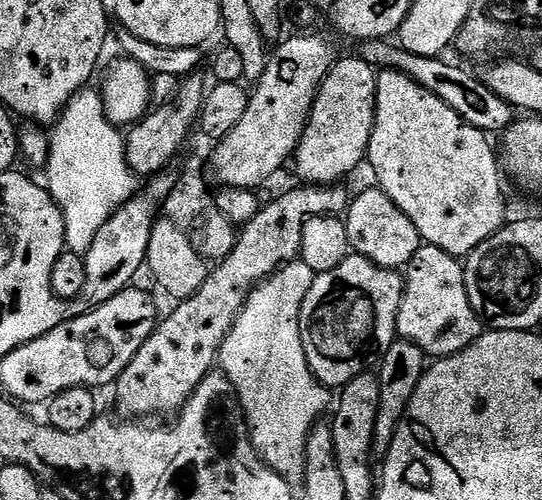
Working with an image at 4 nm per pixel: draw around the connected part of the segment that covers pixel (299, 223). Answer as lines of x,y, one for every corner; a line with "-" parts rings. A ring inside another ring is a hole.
344,185
299,186
278,196
273,203
265,202
258,217
239,228
234,249
219,265
211,268
204,284
189,299
179,300
176,308
157,322
154,333
116,378
114,390
121,416
175,416
201,381
213,374
222,341
226,341
252,290
286,264
300,259
304,223
314,217
340,217
347,212
350,194

